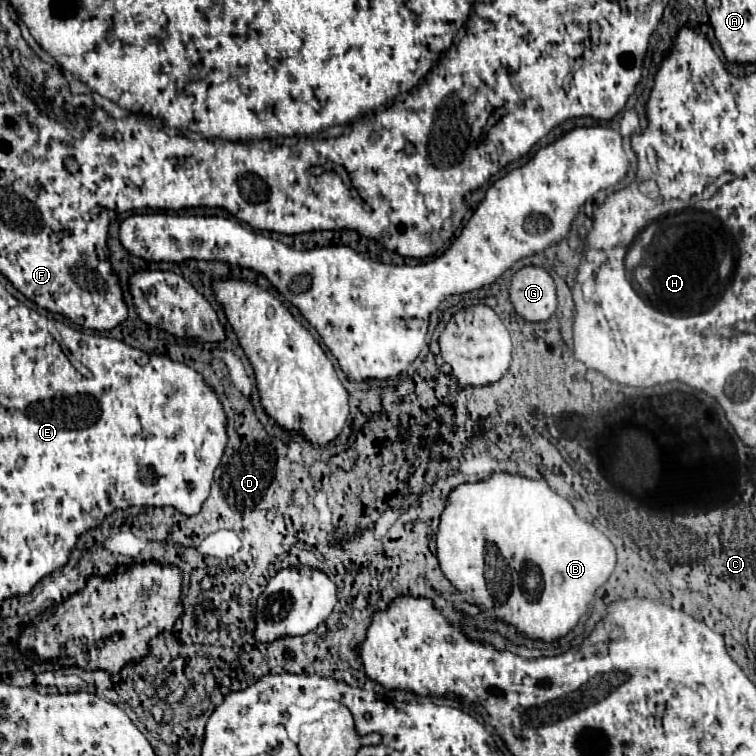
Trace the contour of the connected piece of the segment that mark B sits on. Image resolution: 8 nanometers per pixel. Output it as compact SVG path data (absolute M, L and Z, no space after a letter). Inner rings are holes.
M494 473L486 481L464 483L460 487L456 487L450 493L446 511L442 513L436 537L438 537L438 561L440 561L440 569L446 575L446 579L456 587L458 593L470 595L472 601L478 605L480 611L492 613L498 621L502 621L506 625L512 625L520 635L524 635L524 637L528 637L532 641L544 641L544 643L554 643L554 641L562 639L562 637L566 637L578 625L578 621L588 611L588 603L594 601L596 591L608 581L608 577L612 575L614 565L616 565L614 545L594 525L590 525L584 519L580 519L568 499L560 497L558 493L554 493L548 487L548 483L542 481L542 479L528 479L528 477L520 477L520 475L508 475L508 473Z

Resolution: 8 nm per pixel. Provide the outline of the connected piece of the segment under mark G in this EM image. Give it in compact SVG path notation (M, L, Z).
M524 267L514 273L510 299L520 317L530 323L548 321L558 307L554 279L542 267Z

